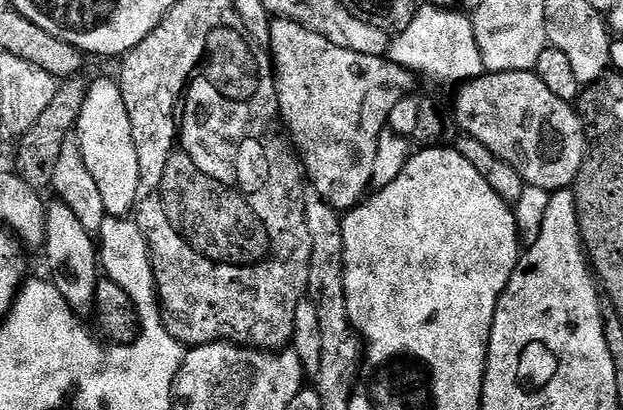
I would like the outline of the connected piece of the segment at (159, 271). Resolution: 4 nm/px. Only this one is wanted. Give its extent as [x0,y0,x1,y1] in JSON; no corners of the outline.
[134,21,312,352]

